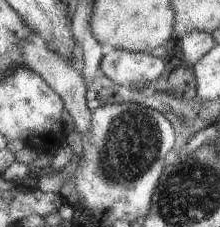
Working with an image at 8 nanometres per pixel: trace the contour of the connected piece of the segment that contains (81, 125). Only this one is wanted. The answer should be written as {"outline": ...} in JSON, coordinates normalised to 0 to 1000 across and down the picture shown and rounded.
{"outline":[[[155,172],[100,176],[86,189],[105,278],[141,313],[173,322],[282,427],[295,485],[323,507],[341,568],[400,586],[423,493],[395,463],[395,370],[377,322],[345,313],[318,269],[291,264],[273,242],[227,220],[195,185]]]}

